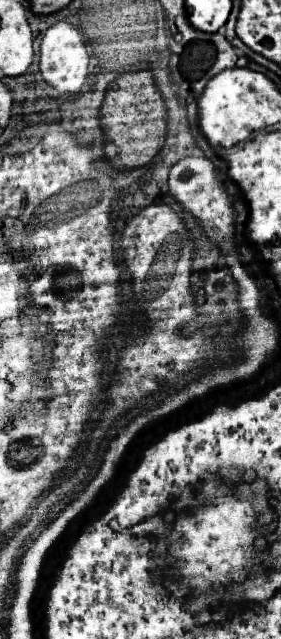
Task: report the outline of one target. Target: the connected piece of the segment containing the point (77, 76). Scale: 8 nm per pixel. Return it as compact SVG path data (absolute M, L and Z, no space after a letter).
M58 20L52 28L46 30L40 42L40 74L42 78L58 90L58 94L78 94L88 76L88 52L82 40L82 34L68 20Z

